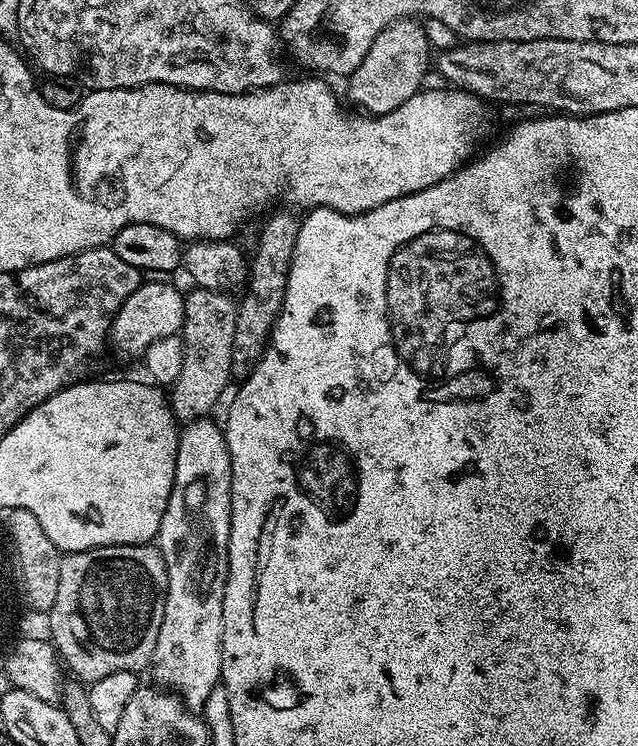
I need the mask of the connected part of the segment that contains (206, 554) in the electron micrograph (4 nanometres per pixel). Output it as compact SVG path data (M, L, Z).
M201 418L187 423L180 433L178 442L178 454L174 466L174 486L170 490L170 502L166 506L166 514L162 514L160 523L160 535L158 547L164 565L168 571L168 593L166 594L166 606L162 618L162 630L158 630L158 642L154 646L150 672L156 675L155 683L171 690L184 701L187 708L193 710L203 709L206 698L210 698L210 690L214 690L221 683L220 671L222 670L222 602L226 594L226 582L228 581L228 547L230 546L230 486L232 475L230 474L230 454L226 446L224 429L219 423L216 424L212 418Z

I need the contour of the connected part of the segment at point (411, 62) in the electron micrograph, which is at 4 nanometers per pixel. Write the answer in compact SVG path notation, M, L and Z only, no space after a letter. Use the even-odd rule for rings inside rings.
M405 18L395 20L378 38L374 38L374 46L366 50L366 58L362 58L362 63L358 65L358 70L354 70L351 76L347 77L348 96L357 104L357 109L373 116L390 114L390 110L398 110L406 98L414 98L416 92L425 87L424 76L430 72L430 45L424 33L424 24L416 18Z

